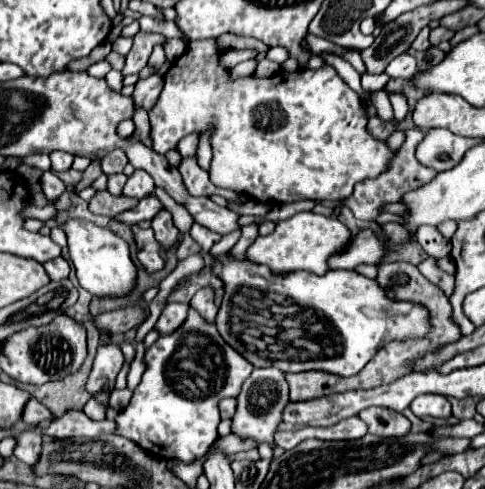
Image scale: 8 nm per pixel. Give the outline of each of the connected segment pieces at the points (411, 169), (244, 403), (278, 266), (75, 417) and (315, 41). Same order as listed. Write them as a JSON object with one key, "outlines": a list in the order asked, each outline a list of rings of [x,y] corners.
{"outlines":[[[[408,129],[405,131],[405,135],[406,142],[398,150],[396,158],[390,162],[388,172],[384,172],[382,176],[378,176],[374,180],[362,180],[362,182],[358,182],[356,188],[354,188],[354,194],[344,200],[344,206],[348,206],[358,220],[374,222],[382,214],[382,210],[384,210],[386,204],[402,202],[402,198],[404,198],[406,192],[412,192],[412,190],[416,190],[416,188],[420,188],[420,186],[424,186],[424,184],[428,184],[430,180],[436,178],[438,172],[434,168],[428,168],[428,166],[424,166],[424,164],[420,164],[416,160],[416,146],[423,140],[424,133],[419,129]]],[[[254,368],[238,396],[238,410],[232,420],[232,432],[254,438],[256,442],[272,442],[276,426],[282,420],[282,408],[286,408],[288,402],[288,384],[284,372],[278,372],[278,368]]],[[[300,212],[288,220],[278,222],[272,234],[258,236],[256,242],[248,248],[246,258],[258,264],[264,264],[278,274],[306,270],[322,276],[330,270],[328,260],[336,254],[342,254],[350,244],[350,238],[352,238],[350,230],[342,222],[338,222],[338,218],[322,216],[314,212]]],[[[70,410],[62,418],[52,420],[50,426],[42,430],[42,434],[56,438],[98,438],[110,434],[112,430],[114,422],[110,420],[94,422],[82,410]]],[[[310,34],[306,36],[306,40],[308,40],[310,50],[312,50],[314,54],[330,52],[330,54],[336,54],[336,56],[344,56],[348,50],[352,50],[352,48],[342,48],[342,46],[336,46],[336,44],[332,44],[332,42],[324,40],[324,38],[316,38],[316,36],[310,36]]]]}

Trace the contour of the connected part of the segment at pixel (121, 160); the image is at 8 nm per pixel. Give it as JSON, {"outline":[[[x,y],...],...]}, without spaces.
{"outline":[[[118,150],[110,152],[110,156],[104,156],[104,158],[100,160],[100,168],[102,168],[102,172],[104,172],[106,176],[110,176],[110,174],[120,174],[126,164],[128,164],[126,154],[124,154],[124,152],[118,152]]]}

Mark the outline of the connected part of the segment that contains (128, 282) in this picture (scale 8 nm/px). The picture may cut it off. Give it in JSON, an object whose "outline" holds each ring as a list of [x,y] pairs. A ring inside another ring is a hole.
{"outline":[[[78,218],[68,220],[62,228],[68,238],[68,250],[70,250],[74,268],[76,268],[78,282],[84,290],[88,290],[90,294],[98,294],[98,296],[106,296],[106,294],[124,296],[126,292],[134,288],[136,266],[130,260],[128,244],[118,234],[110,232],[108,228],[96,226],[94,222],[78,220]]]}

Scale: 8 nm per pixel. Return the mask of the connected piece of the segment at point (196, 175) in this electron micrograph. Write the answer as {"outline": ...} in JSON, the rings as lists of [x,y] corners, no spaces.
{"outline":[[[190,158],[190,160],[182,160],[180,164],[180,174],[182,174],[182,182],[184,182],[184,188],[188,190],[190,196],[210,196],[212,194],[223,196],[226,200],[242,204],[236,192],[232,190],[218,188],[210,182],[208,178],[208,172],[204,172],[198,164],[196,164],[196,158]]]}

